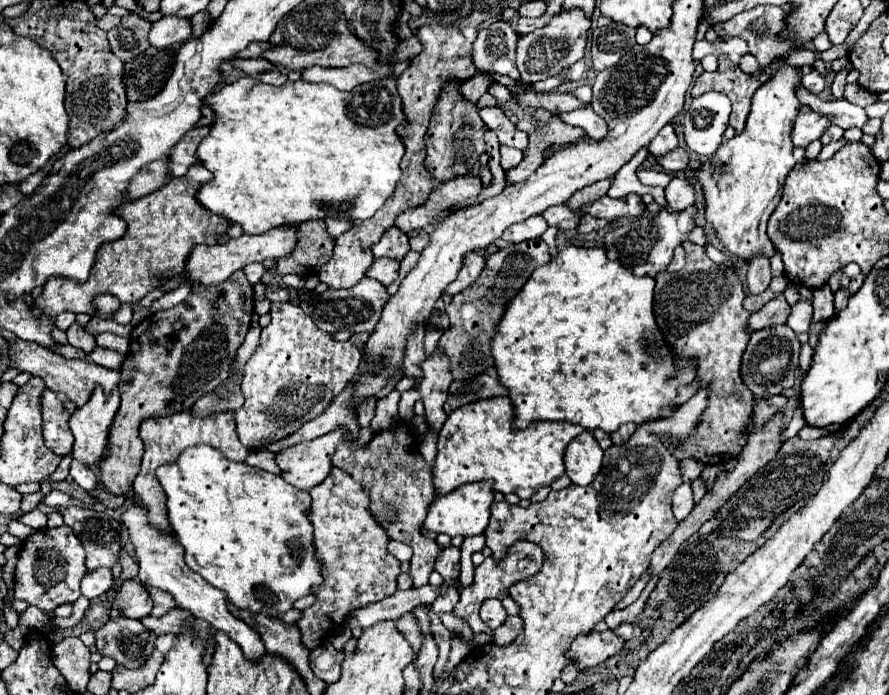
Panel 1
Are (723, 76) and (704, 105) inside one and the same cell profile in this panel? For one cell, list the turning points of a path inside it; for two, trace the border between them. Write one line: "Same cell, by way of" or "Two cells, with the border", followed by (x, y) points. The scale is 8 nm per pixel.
Two cells, with the border (691, 98), (702, 96), (705, 92), (710, 92), (711, 90), (726, 94), (732, 102), (732, 112), (729, 118), (730, 125)

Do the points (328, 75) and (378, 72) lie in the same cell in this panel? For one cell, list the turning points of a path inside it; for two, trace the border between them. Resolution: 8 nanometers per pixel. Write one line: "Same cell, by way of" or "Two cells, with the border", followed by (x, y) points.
Same cell, by way of (353, 71)

